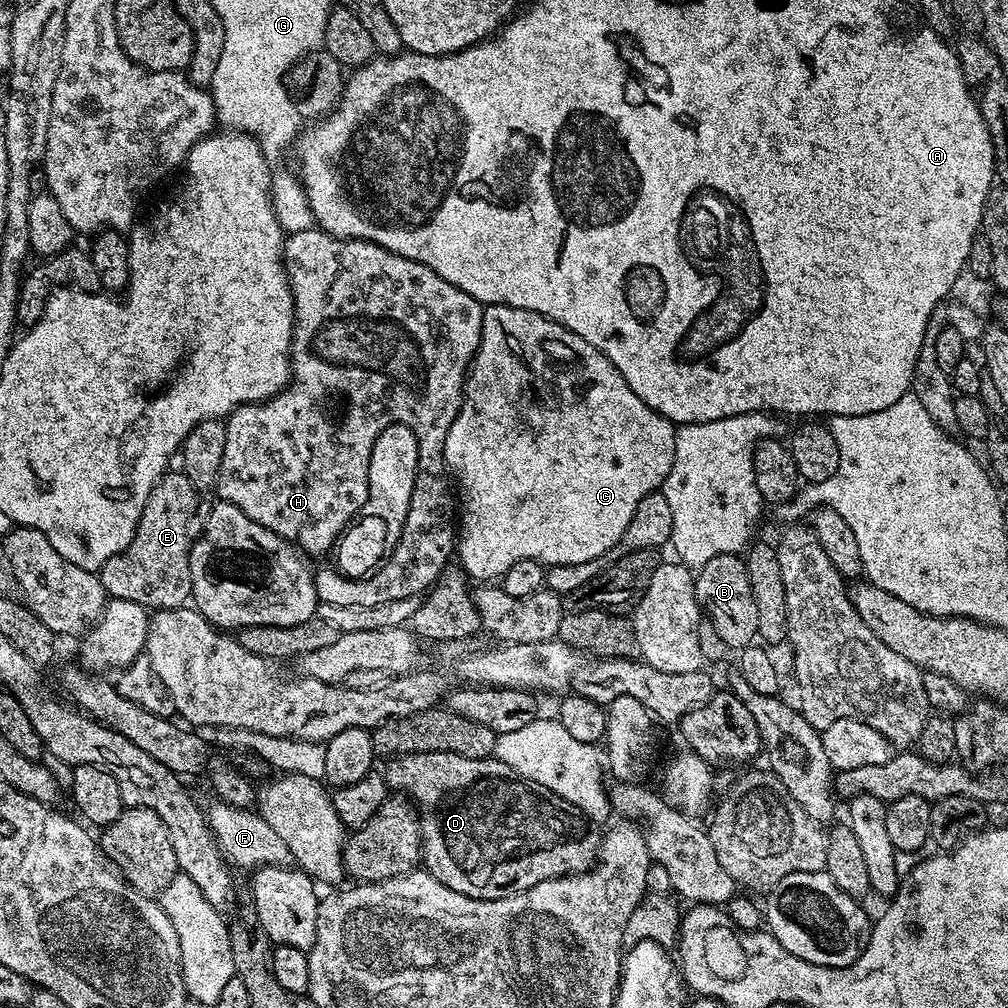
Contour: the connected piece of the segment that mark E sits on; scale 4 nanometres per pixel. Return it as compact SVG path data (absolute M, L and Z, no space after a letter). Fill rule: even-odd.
M165 471L150 490L130 546L98 569L104 591L113 601L137 604L149 610L182 608L189 603L190 554L204 531L206 504L204 508L201 489L195 488L183 471L172 471Z

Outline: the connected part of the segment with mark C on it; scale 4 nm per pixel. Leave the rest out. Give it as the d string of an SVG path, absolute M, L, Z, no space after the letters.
M489 304L484 309L482 318L482 334L476 357L472 359L472 367L464 377L464 397L460 403L458 414L446 434L444 443L444 467L450 473L455 487L458 489L458 564L465 573L476 582L492 582L503 577L510 566L519 560L537 560L542 565L577 564L590 562L626 534L626 526L634 518L638 510L638 502L646 498L646 494L657 491L664 479L670 474L670 466L674 466L674 442L677 425L664 416L659 416L622 378L622 374L603 356L586 338L566 330L558 322L538 314L534 310L522 310L505 304Z

